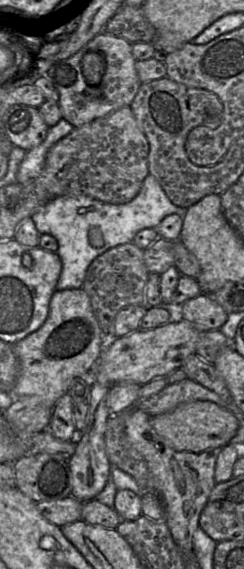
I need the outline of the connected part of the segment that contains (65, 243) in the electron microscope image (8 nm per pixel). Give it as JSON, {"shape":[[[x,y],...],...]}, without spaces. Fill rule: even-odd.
{"shape":[[[148,174],[138,195],[128,203],[110,204],[85,195],[62,196],[49,201],[31,218],[39,234],[50,234],[58,242],[56,253],[62,261],[62,271],[56,291],[62,291],[81,288],[88,267],[98,256],[113,247],[133,242],[140,230],[156,229],[167,215],[175,213],[184,218],[186,209],[174,205],[157,179]],[[92,227],[98,227],[102,233],[104,245],[100,248],[94,248],[89,243],[88,232]]]}

